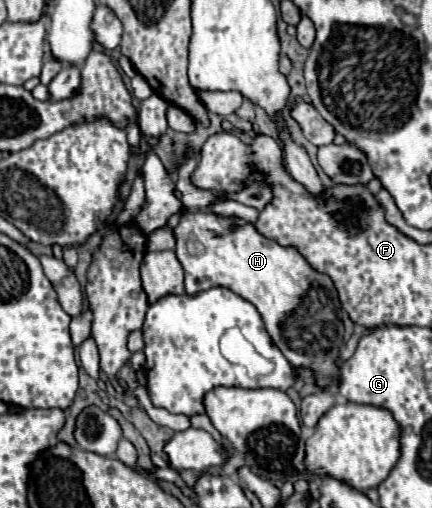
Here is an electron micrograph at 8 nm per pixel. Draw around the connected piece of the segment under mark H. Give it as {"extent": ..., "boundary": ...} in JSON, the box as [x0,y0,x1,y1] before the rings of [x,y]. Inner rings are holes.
{"extent":[135,161,345,385],"boundary":[[[161,161],[143,163],[141,171],[145,177],[145,205],[135,217],[135,223],[149,235],[165,227],[171,215],[181,215],[179,225],[173,227],[173,235],[177,241],[177,259],[185,269],[185,291],[199,293],[219,285],[253,303],[267,333],[289,363],[293,367],[311,367],[321,385],[331,385],[331,373],[337,369],[337,355],[345,333],[341,323],[343,309],[331,279],[317,273],[295,247],[283,247],[263,237],[249,221],[235,215],[217,215],[207,209],[187,209],[175,195],[175,183]]]}

